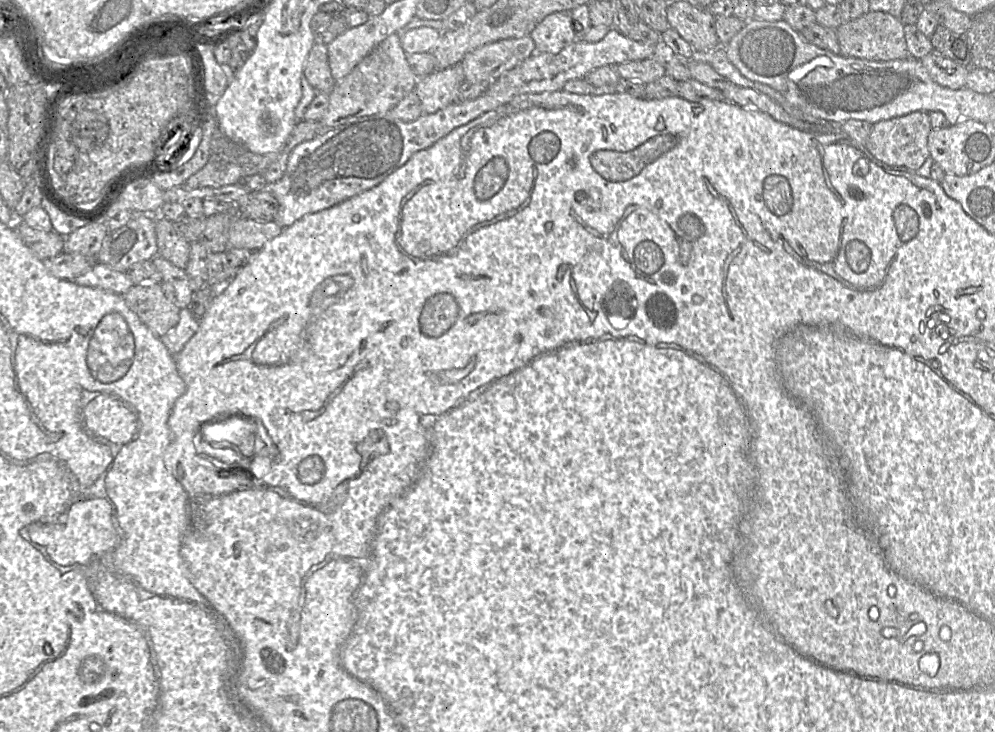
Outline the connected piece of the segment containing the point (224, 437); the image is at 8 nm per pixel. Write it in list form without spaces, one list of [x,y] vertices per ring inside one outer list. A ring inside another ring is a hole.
[[[246,416],[215,422],[205,426],[203,435],[214,437],[219,442],[227,441],[235,446],[239,455],[251,455],[254,427],[247,422]]]

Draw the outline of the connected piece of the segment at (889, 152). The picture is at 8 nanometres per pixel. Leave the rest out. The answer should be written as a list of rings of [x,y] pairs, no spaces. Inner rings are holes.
[[[912,112],[904,116],[882,120],[872,124],[871,134],[865,143],[865,149],[884,164],[917,171],[930,156],[928,136],[932,126],[929,113]]]

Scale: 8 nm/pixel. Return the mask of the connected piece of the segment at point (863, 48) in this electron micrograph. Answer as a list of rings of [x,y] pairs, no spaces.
[[[869,11],[862,16],[842,23],[837,29],[840,54],[846,57],[874,61],[896,60],[909,57],[904,36],[904,24],[900,19],[880,11]]]

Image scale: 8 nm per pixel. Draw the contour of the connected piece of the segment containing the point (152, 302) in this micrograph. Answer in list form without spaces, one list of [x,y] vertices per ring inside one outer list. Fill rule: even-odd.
[[[159,282],[135,284],[123,294],[123,297],[127,306],[137,314],[142,323],[157,337],[164,336],[179,322],[181,309],[169,299]]]

